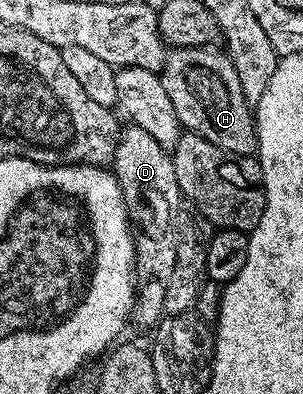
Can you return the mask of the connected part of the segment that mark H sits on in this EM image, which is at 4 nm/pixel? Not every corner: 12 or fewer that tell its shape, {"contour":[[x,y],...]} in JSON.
{"contour":[[167,51],[178,123],[254,156],[258,130],[225,51]]}

